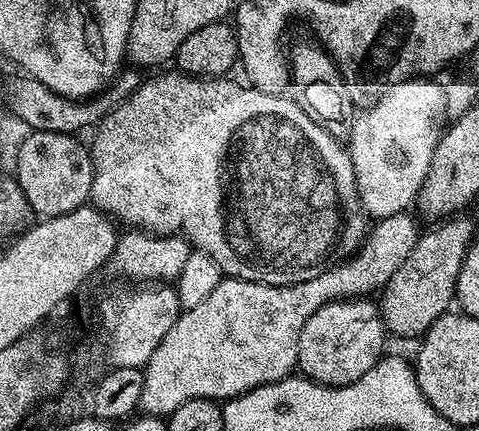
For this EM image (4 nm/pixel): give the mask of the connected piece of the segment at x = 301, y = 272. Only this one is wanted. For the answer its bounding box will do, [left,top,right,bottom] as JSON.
[91,71,363,285]

